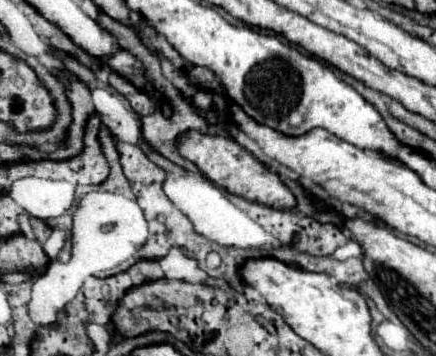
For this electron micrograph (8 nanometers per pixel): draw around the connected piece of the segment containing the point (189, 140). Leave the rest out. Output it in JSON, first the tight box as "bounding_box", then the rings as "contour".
{"bounding_box":[179,131,295,207],"contour":[[[187,131],[187,133],[179,135],[179,153],[185,159],[193,161],[213,183],[227,189],[229,193],[241,195],[247,201],[255,201],[255,203],[261,203],[261,205],[279,203],[283,207],[295,207],[295,197],[277,179],[277,175],[267,171],[249,151],[239,147],[229,137],[213,137],[213,135],[203,135],[203,133],[197,133],[197,131]]]}

